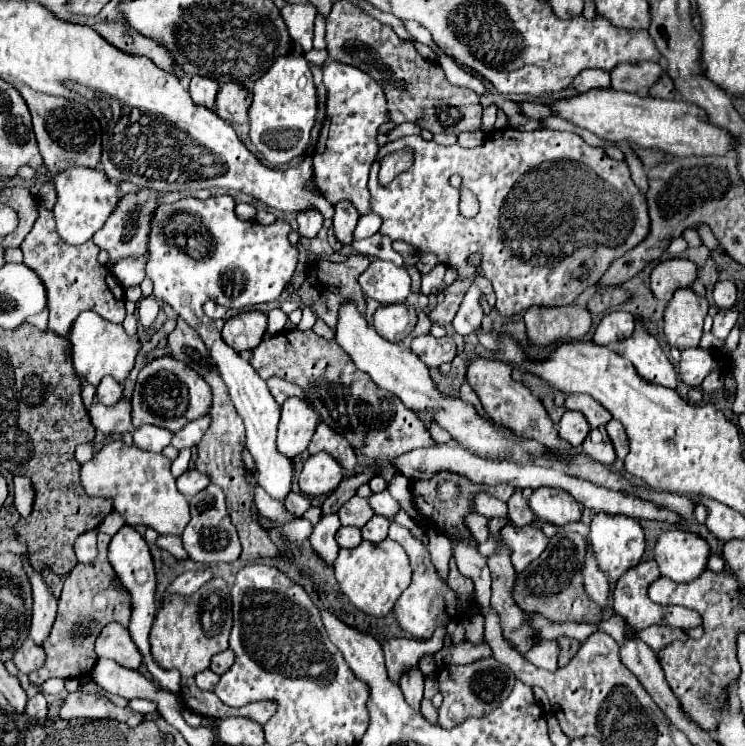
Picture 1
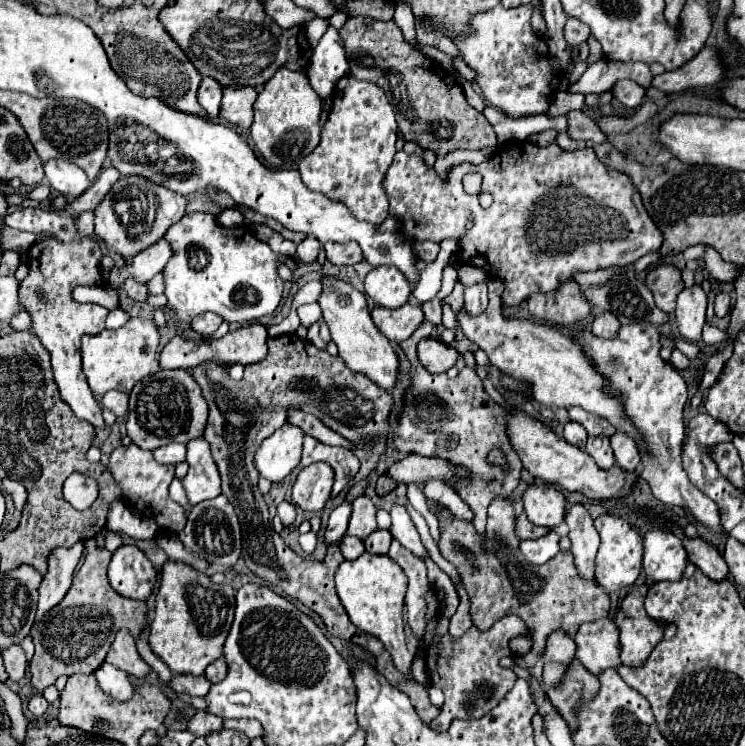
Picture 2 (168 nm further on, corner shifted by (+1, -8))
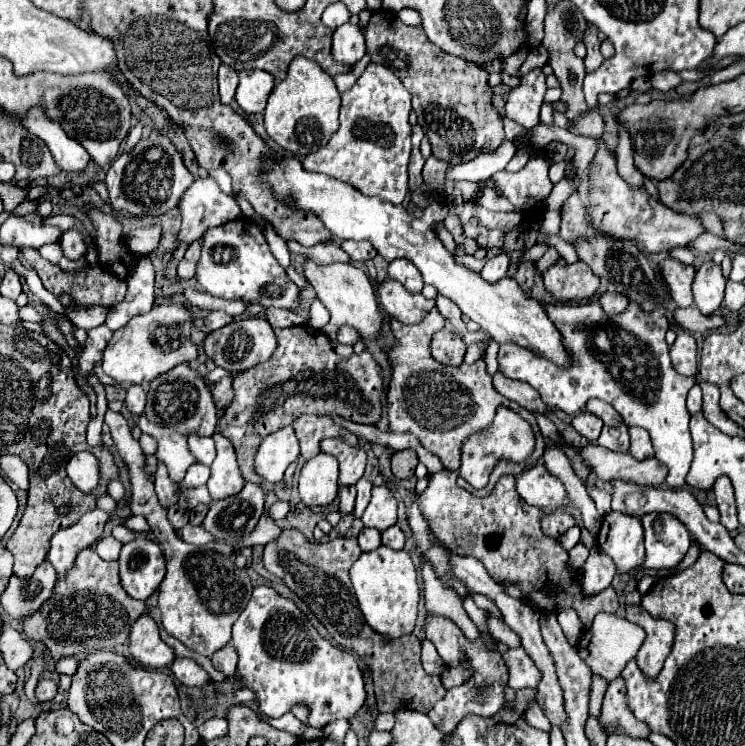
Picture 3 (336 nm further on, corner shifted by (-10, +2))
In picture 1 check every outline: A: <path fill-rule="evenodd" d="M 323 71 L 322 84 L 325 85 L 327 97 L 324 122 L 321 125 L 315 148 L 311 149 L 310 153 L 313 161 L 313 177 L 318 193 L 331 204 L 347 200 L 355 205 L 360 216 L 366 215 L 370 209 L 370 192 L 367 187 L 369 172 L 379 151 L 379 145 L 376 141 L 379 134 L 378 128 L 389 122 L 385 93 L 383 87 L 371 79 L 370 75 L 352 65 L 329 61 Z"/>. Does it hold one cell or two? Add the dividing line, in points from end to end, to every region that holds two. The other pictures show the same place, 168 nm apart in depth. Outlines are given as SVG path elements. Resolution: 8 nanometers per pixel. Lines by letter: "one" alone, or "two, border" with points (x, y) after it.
A: one

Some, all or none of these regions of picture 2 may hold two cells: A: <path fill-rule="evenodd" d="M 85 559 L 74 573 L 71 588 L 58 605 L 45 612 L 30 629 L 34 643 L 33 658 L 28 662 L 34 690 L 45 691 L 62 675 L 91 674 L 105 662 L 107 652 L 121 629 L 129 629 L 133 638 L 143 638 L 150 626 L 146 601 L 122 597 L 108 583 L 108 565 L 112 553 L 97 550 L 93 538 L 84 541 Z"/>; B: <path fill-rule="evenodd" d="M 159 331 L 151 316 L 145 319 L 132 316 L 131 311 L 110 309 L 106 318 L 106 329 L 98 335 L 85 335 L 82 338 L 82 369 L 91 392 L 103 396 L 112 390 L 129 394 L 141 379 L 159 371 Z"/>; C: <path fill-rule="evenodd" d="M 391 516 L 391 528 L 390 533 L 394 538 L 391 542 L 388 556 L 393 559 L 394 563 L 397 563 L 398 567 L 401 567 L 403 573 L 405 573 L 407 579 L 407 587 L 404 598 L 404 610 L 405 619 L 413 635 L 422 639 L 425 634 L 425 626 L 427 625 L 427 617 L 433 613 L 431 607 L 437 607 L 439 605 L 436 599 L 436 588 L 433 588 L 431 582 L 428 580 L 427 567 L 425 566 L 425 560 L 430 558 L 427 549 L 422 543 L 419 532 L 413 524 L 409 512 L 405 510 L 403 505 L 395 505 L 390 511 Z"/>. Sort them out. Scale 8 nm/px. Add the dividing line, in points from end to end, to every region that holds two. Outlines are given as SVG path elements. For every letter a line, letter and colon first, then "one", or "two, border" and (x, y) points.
A: one
B: two, border (131, 315), (120, 327), (114, 329), (106, 328)
C: two, border (394, 540), (398, 541), (423, 562)

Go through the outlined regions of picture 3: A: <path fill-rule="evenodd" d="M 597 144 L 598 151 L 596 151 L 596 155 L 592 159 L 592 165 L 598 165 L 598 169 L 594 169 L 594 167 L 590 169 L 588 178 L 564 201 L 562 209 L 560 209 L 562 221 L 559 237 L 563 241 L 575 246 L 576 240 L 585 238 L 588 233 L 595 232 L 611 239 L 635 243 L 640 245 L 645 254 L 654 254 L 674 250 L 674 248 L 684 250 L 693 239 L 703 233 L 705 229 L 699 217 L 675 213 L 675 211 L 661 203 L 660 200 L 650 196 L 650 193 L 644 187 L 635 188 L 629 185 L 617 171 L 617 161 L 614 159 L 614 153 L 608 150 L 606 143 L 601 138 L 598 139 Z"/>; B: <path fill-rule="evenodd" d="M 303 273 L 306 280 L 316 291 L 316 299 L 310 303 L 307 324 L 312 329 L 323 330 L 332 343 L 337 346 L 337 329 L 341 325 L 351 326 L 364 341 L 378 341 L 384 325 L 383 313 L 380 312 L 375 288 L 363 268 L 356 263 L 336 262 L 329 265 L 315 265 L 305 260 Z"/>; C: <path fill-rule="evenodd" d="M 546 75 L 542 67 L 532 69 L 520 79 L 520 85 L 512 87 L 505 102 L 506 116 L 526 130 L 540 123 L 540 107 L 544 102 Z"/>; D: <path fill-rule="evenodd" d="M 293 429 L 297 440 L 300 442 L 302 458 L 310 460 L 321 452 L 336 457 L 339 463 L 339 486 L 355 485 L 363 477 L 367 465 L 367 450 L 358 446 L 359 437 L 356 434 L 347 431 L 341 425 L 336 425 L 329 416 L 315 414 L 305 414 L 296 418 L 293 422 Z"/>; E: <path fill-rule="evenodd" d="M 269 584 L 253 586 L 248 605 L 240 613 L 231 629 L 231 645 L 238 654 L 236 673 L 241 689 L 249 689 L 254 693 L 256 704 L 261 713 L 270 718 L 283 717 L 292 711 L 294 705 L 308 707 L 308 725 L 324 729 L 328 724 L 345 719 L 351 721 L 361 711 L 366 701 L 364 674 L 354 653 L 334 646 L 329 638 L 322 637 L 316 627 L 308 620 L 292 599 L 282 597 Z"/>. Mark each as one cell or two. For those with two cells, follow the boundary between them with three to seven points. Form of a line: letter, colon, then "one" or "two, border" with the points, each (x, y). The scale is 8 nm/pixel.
A: one
B: two, border (316, 298), (329, 313), (329, 319), (323, 329)
C: one
D: two, border (357, 446), (350, 445), (339, 437), (326, 437), (320, 443), (321, 451)
E: one

